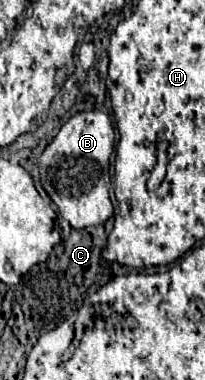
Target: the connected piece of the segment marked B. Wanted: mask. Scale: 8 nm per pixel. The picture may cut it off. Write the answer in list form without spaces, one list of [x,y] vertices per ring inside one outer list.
[[[101,110],[77,112],[71,116],[39,156],[41,186],[57,204],[61,216],[73,228],[89,228],[103,224],[113,214],[109,200],[109,158],[115,148],[115,130],[107,114]]]

